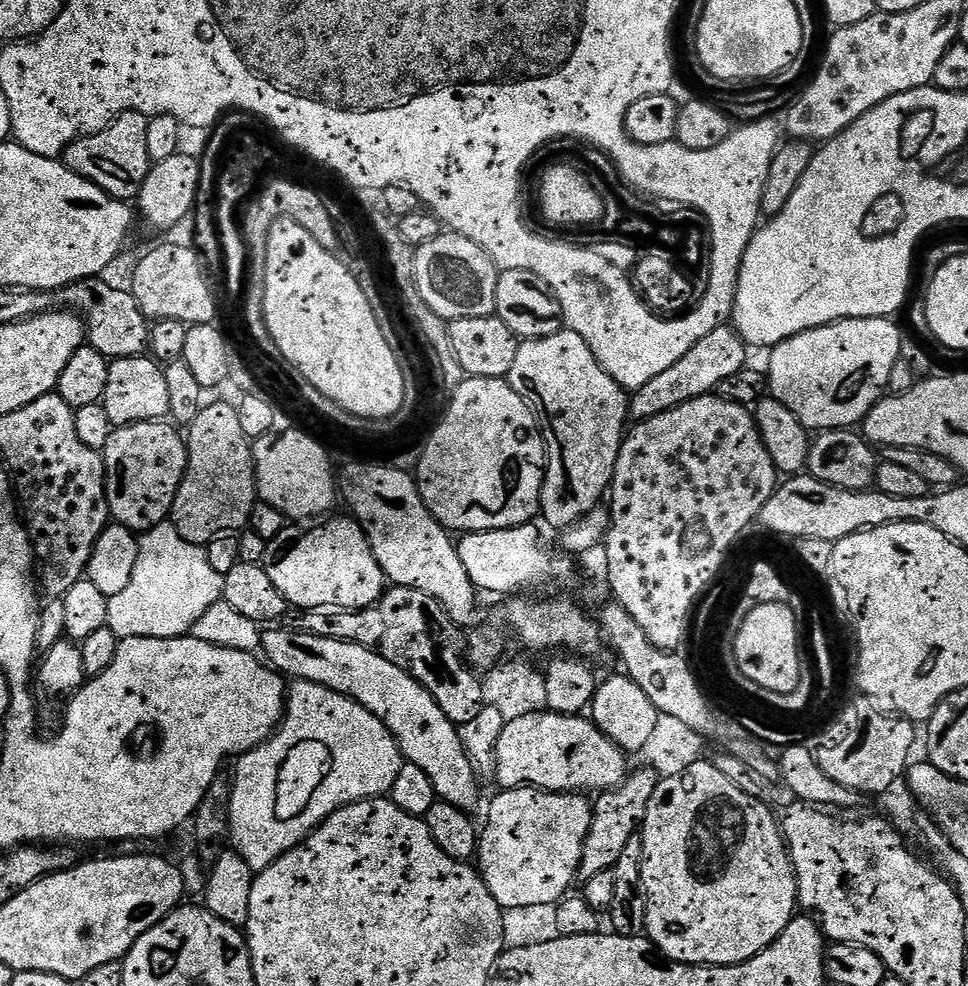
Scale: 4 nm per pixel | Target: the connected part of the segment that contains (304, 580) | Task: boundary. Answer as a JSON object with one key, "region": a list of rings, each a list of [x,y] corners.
{"region":[[[355,518],[332,519],[305,527],[308,528],[305,532],[300,526],[286,526],[278,538],[270,541],[270,547],[266,550],[262,567],[266,574],[270,574],[270,582],[278,586],[282,598],[293,609],[351,610],[370,606],[384,596],[384,571],[382,566],[378,566],[378,558],[374,558],[364,525]]]}

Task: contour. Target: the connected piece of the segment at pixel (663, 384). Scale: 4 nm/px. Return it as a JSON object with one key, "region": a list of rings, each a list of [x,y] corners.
{"region":[[[725,326],[718,330],[710,330],[702,342],[698,342],[670,370],[658,374],[658,378],[650,378],[646,386],[635,389],[630,396],[630,416],[633,421],[649,420],[666,410],[674,410],[674,406],[682,406],[682,402],[690,402],[699,396],[715,393],[721,382],[730,378],[730,374],[738,374],[749,363],[749,345],[744,343],[736,329]]]}

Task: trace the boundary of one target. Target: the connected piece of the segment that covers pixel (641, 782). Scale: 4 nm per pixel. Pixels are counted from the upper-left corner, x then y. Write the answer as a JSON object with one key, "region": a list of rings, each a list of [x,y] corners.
{"region":[[[641,767],[637,772],[636,769],[629,771],[618,787],[609,788],[595,797],[590,830],[580,859],[578,876],[581,881],[587,882],[594,878],[594,874],[612,871],[622,850],[626,850],[626,842],[630,842],[630,838],[641,831],[650,798],[654,798],[654,790],[662,779],[652,767]]]}

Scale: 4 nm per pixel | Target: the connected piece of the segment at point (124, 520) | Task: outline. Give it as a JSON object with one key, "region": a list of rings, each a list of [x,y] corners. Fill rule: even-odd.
{"region":[[[151,420],[150,422],[142,422],[141,424],[131,424],[125,428],[117,428],[110,434],[110,442],[106,442],[106,446],[103,450],[104,457],[104,488],[108,491],[108,510],[111,519],[118,524],[125,524],[127,528],[132,529],[137,534],[143,534],[148,531],[149,528],[158,526],[159,524],[165,523],[169,519],[172,511],[172,503],[174,498],[178,494],[180,489],[180,483],[184,481],[184,472],[188,469],[188,446],[183,435],[180,436],[175,432],[177,429],[168,422],[157,422]]]}

